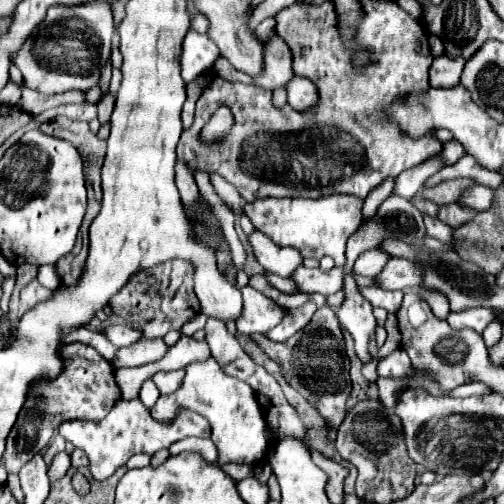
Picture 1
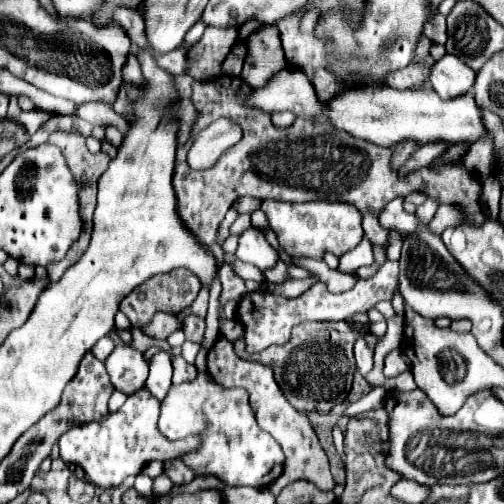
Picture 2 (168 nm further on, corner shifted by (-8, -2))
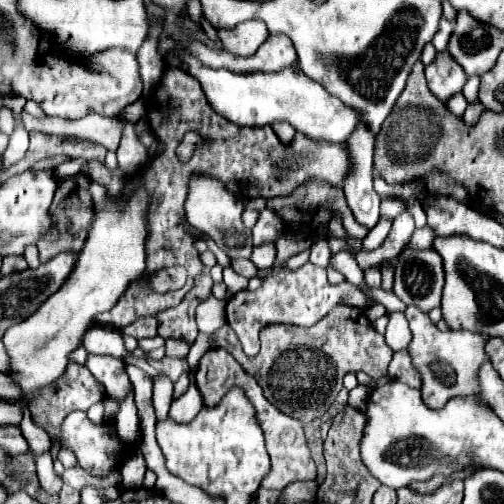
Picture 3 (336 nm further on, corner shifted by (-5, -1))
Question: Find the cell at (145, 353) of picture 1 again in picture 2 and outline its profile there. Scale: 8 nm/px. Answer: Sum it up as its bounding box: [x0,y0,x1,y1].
[106,345,148,395]

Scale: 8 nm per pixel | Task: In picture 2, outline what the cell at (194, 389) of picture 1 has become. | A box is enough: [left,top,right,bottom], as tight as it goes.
[158,371,284,487]

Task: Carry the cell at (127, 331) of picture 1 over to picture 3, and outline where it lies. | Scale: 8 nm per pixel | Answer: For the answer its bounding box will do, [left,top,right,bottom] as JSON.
[153,374,173,422]

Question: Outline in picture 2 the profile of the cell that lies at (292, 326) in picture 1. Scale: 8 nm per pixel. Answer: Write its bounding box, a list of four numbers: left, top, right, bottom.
[238,261,400,353]

